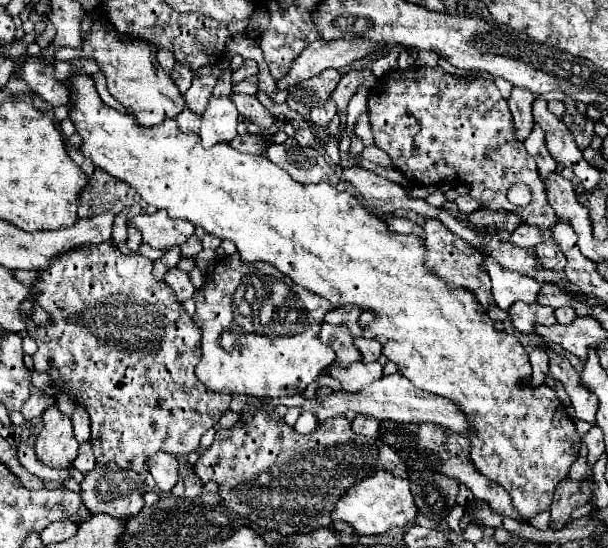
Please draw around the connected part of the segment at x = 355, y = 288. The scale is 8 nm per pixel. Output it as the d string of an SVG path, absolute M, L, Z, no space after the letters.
M72 76L68 80L68 86L72 90L72 102L70 102L70 118L74 120L76 124L76 132L82 136L82 154L86 158L90 158L94 162L94 166L102 168L104 172L112 174L114 178L126 182L128 186L132 186L138 194L142 194L140 198L146 200L148 204L156 206L158 210L164 208L172 218L184 218L184 220L190 220L194 222L196 226L202 226L206 232L222 238L222 240L230 240L234 242L238 254L240 254L240 260L242 262L268 262L272 264L274 268L278 268L284 276L292 278L296 284L308 288L310 292L330 300L330 304L334 308L340 308L340 306L346 306L346 304L356 304L360 310L368 310L374 314L374 320L368 322L364 326L364 332L362 336L364 338L374 338L382 344L382 354L394 362L398 366L398 372L402 376L406 376L416 388L424 390L424 392L432 392L436 396L444 396L448 400L452 400L460 410L462 414L468 418L468 424L470 424L470 450L468 450L468 456L470 460L474 462L474 468L486 476L488 480L492 482L498 482L500 486L506 488L506 492L512 496L512 502L516 506L516 510L520 510L522 516L526 518L532 518L536 516L538 512L544 512L550 508L550 502L552 502L552 494L558 486L560 480L564 480L568 476L568 470L570 466L578 460L578 448L580 448L580 434L576 432L576 426L572 422L572 418L566 414L556 390L552 390L550 386L538 386L538 388L532 388L528 386L528 370L530 370L530 364L528 364L528 352L526 348L522 346L522 342L518 340L518 336L514 334L506 334L506 332L498 332L494 328L494 322L488 318L486 312L480 312L480 306L474 298L474 294L464 288L464 286L456 286L456 284L448 284L444 282L438 274L434 274L430 268L424 266L424 242L420 242L418 236L414 234L396 234L392 230L388 230L388 224L386 220L374 216L354 194L350 192L338 192L332 184L328 182L320 182L320 184L298 184L296 180L290 178L290 174L282 172L276 164L272 164L266 156L258 158L258 156L250 156L250 154L242 154L238 150L234 150L232 146L228 146L226 142L220 142L212 148L202 148L200 144L200 138L198 134L184 134L180 132L180 128L176 126L176 120L170 118L166 122L162 122L162 126L152 126L150 130L142 130L142 126L138 126L138 122L134 122L134 118L130 118L130 114L120 114L116 112L114 108L106 106L96 88L94 88L94 80L90 76Z

